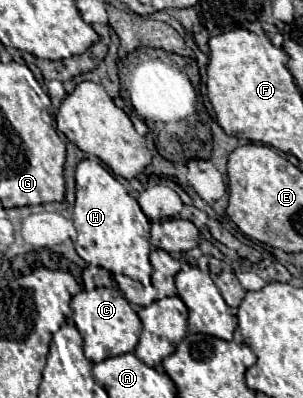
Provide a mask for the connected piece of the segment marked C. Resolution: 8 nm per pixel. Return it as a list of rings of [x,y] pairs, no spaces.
[[[94,288],[90,292],[82,290],[72,298],[70,308],[74,312],[76,328],[84,340],[84,354],[90,362],[102,362],[106,358],[132,352],[136,348],[142,322],[120,290],[116,288]]]

